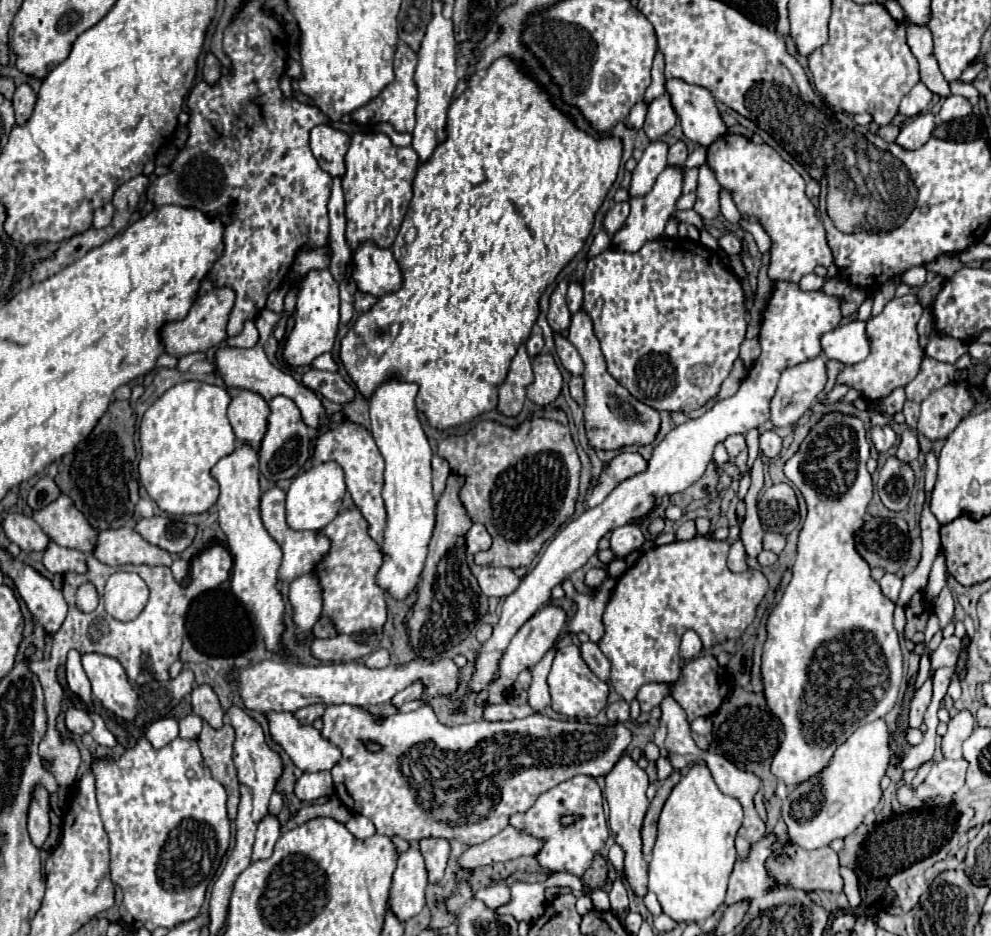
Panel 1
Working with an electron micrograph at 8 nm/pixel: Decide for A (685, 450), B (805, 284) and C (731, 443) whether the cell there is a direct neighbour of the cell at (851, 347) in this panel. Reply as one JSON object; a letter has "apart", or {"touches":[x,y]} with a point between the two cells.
{"A":{"touches":[823,335]},"B":"apart","C":"apart"}

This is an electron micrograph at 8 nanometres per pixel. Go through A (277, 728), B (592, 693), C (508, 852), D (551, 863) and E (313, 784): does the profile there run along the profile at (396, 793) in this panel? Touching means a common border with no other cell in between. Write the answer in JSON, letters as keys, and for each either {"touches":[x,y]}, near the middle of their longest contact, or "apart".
{"A":{"touches":[333,744]},"B":{"touches":[575,720]},"C":{"touches":[488,838]},"D":{"touches":[549,789]},"E":{"touches":[332,780]}}

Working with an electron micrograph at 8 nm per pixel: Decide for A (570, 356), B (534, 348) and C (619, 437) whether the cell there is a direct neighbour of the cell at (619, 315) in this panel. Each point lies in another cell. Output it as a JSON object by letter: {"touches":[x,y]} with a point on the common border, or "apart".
{"A":"apart","B":"apart","C":{"touches":[608,371]}}

